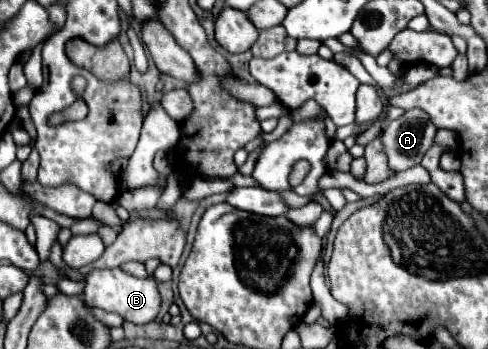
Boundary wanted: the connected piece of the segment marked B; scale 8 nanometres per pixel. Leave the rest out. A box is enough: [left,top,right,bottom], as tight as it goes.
[83,259,161,325]

